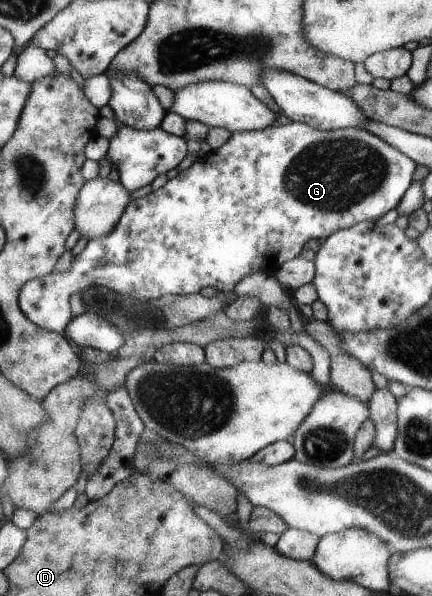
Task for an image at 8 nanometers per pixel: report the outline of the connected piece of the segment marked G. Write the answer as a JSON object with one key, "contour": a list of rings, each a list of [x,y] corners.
{"contour":[[[298,121],[288,122],[281,126],[272,125],[259,131],[236,131],[231,133],[229,139],[221,147],[197,156],[196,160],[188,168],[177,172],[167,179],[166,183],[154,192],[150,192],[143,198],[132,200],[119,218],[115,228],[106,237],[88,241],[81,252],[73,256],[71,267],[66,272],[52,272],[43,277],[31,280],[23,286],[19,296],[19,303],[24,314],[27,314],[32,322],[47,331],[61,333],[64,327],[71,321],[68,297],[74,291],[80,291],[88,286],[108,288],[144,301],[159,301],[159,299],[171,299],[183,294],[196,294],[202,288],[212,287],[220,292],[233,290],[234,285],[253,271],[274,272],[283,262],[300,254],[302,245],[310,238],[326,238],[340,229],[350,228],[362,221],[376,220],[391,208],[396,208],[400,196],[412,182],[413,160],[401,151],[392,148],[376,135],[371,135],[364,129],[344,127],[343,129],[328,129],[323,131],[313,126],[308,126]]]}

